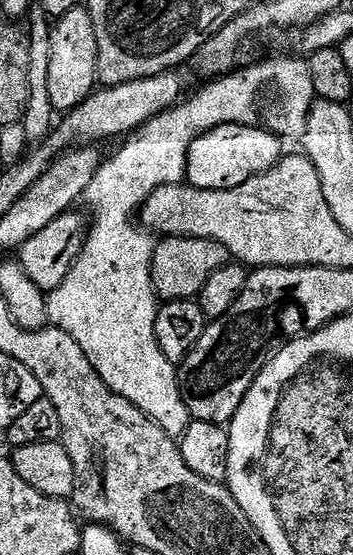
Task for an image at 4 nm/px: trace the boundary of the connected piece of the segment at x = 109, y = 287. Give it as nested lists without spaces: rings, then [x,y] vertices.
[[[303,57],[268,58],[257,66],[237,69],[204,84],[193,98],[185,97],[179,104],[154,116],[140,129],[133,130],[123,139],[124,147],[109,162],[108,159],[101,161],[82,199],[83,205],[88,205],[87,213],[90,215],[88,238],[66,280],[62,280],[62,284],[48,294],[49,323],[74,336],[74,340],[78,340],[78,348],[86,352],[90,364],[94,364],[98,376],[102,376],[106,385],[118,396],[130,400],[130,404],[157,422],[174,440],[180,439],[186,432],[190,415],[182,400],[177,367],[165,356],[156,339],[158,295],[152,287],[152,257],[157,239],[138,224],[136,217],[143,202],[159,186],[178,186],[185,181],[186,156],[190,152],[190,144],[194,144],[199,134],[227,122],[256,124],[261,121],[260,89],[264,89],[269,98],[262,119],[264,129],[277,136],[303,135],[308,112],[313,102],[317,101],[314,80]]]

